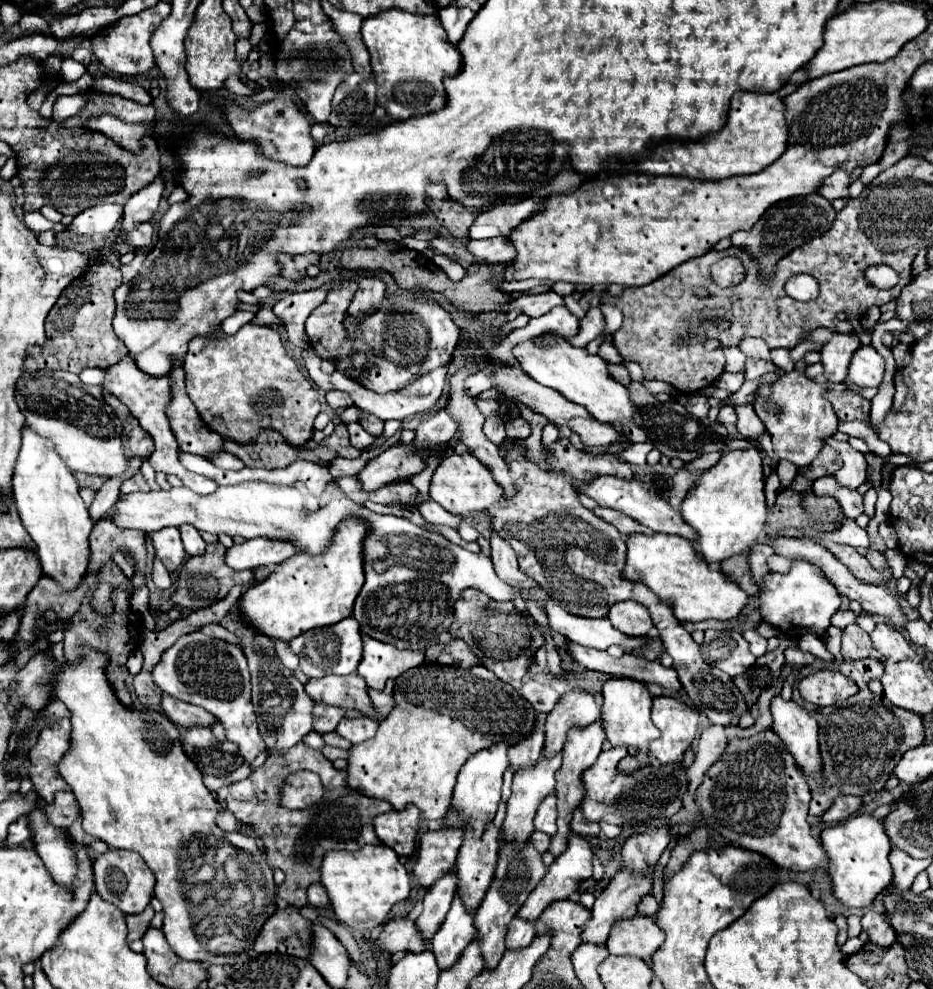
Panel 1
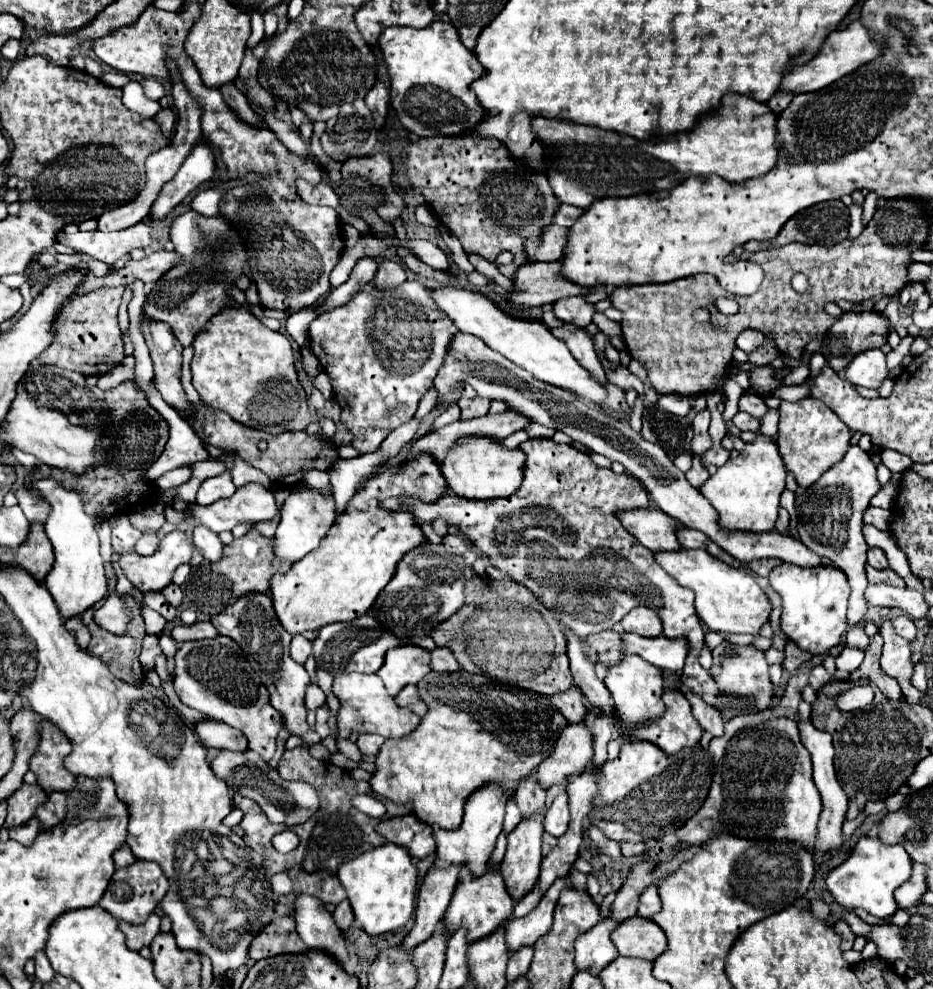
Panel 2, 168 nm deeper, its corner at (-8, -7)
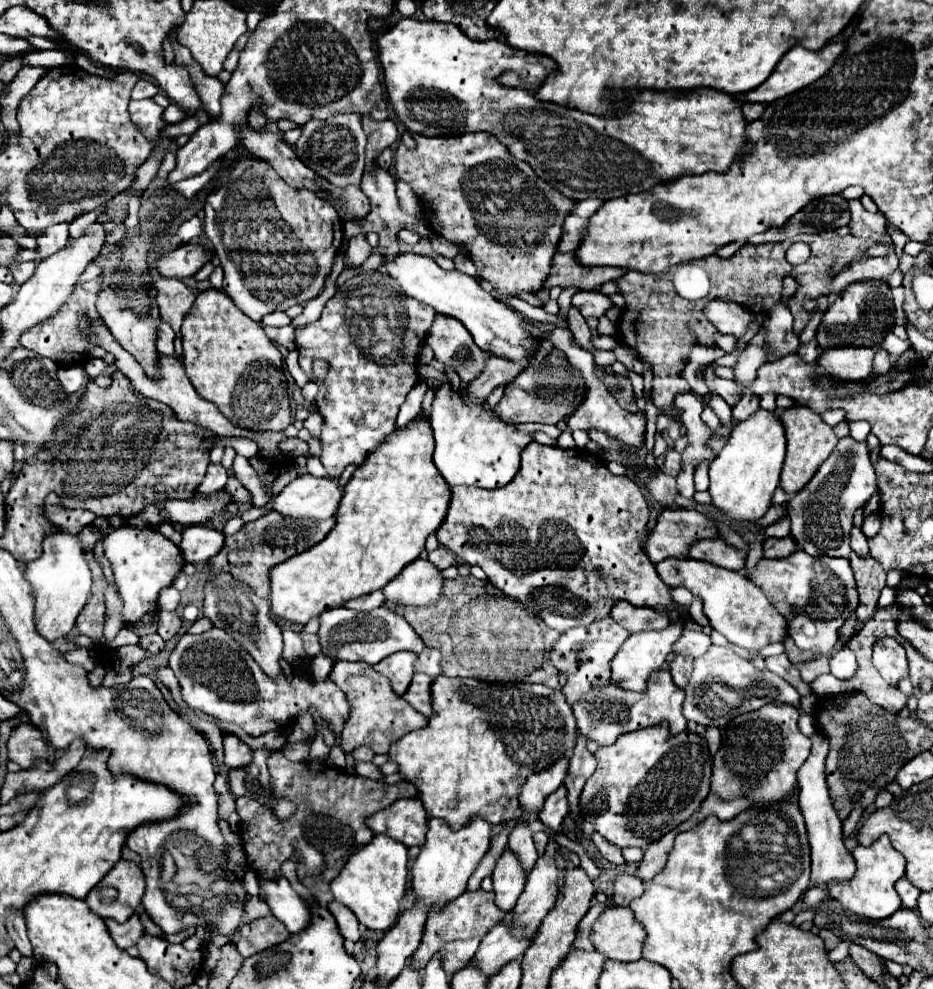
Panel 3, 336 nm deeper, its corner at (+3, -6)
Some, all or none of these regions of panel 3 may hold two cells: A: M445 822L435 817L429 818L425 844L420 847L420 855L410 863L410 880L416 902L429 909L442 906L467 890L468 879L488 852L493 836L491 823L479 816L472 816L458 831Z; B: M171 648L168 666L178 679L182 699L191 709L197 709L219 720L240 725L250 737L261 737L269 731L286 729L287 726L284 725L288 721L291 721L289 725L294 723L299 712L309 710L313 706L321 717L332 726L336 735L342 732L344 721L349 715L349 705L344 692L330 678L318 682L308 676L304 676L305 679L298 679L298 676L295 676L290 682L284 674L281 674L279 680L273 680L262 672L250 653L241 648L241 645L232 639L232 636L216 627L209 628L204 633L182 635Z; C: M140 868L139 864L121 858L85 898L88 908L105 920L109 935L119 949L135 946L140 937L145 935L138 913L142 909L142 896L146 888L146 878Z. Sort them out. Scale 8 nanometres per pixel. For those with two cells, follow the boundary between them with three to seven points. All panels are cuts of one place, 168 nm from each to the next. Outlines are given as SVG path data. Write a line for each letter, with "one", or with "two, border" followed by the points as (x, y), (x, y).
A: one
B: one
C: two, border (137, 913), (134, 912), (121, 923), (113, 919), (105, 920)

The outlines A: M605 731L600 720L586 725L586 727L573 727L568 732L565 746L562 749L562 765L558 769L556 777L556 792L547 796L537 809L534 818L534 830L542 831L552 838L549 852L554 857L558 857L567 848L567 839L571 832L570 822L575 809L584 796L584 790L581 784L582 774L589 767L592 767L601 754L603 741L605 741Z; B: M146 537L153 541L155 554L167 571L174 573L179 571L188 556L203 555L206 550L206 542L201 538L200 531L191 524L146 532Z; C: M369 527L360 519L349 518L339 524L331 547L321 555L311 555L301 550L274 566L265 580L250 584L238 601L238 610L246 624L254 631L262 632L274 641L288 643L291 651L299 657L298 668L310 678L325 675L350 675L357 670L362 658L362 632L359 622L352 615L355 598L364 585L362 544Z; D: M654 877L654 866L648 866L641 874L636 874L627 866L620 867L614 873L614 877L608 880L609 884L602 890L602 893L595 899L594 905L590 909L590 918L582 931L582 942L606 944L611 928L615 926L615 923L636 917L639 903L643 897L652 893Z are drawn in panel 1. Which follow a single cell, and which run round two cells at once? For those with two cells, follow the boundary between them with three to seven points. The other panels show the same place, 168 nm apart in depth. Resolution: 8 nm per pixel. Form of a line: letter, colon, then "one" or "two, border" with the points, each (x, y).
A: two, border (555, 793), (555, 806), (557, 810), (555, 823), (557, 829), (556, 833), (551, 837)
B: two, border (178, 528), (180, 541), (187, 556)
C: two, border (350, 616), (346, 616), (327, 626), (318, 626), (306, 630), (288, 643)
D: one

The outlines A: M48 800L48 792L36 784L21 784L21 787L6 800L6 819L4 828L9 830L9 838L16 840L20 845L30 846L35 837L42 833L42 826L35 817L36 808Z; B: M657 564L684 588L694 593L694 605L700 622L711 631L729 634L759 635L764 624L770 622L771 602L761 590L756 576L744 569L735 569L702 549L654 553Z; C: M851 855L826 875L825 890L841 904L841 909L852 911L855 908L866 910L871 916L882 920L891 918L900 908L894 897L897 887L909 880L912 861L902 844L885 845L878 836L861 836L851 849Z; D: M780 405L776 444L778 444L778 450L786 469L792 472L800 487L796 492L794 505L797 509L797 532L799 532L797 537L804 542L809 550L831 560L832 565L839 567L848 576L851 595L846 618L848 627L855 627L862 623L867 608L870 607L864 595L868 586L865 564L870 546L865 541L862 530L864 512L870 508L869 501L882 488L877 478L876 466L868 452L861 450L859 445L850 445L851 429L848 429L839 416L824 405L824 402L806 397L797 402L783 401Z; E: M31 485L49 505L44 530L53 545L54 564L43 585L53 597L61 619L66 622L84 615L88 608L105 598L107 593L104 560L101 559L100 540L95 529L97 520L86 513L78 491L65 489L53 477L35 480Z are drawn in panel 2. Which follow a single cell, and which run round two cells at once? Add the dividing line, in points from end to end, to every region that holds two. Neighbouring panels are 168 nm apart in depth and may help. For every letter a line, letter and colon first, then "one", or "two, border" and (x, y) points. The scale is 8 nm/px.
A: two, border (33, 818), (31, 817), (21, 825), (13, 826), (9, 830)
B: one
C: one
D: two, border (850, 445), (839, 461), (833, 463), (810, 485), (799, 490)
E: one

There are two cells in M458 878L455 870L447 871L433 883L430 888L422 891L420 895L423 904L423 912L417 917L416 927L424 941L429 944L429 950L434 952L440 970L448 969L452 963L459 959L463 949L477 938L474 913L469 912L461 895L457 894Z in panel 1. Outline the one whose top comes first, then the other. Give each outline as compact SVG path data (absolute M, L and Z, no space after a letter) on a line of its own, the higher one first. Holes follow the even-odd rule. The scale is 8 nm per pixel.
M455 870L447 871L433 883L430 888L422 891L420 895L423 904L423 912L417 917L416 927L427 944L430 944L433 934L439 929L445 920L451 907L451 903L457 894L458 878Z
M456 894L445 920L429 944L440 970L451 967L467 944L477 938L477 934L474 913L466 909L461 895Z

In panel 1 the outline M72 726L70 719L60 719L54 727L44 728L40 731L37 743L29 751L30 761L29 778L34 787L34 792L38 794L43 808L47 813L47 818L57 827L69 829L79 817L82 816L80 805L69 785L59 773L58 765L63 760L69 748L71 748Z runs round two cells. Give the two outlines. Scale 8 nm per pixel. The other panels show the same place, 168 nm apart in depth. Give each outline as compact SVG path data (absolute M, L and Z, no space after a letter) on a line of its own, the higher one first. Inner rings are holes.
M60 719L54 727L40 731L37 743L29 751L29 778L41 802L51 805L57 792L69 791L58 765L71 748L70 719Z
M72 791L57 792L51 805L43 803L47 818L57 827L69 829L82 816L80 805Z

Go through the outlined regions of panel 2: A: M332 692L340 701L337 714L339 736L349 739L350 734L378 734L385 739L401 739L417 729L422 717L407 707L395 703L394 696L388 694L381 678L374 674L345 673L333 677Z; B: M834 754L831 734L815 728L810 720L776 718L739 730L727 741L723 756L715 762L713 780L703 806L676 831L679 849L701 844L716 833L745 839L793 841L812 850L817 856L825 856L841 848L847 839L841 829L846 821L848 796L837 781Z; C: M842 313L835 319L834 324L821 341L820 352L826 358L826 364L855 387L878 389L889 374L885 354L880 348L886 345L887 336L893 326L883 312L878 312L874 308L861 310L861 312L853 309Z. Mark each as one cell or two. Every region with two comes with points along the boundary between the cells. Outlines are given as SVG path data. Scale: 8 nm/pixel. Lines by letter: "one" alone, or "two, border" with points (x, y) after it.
A: one
B: two, border (797, 719), (799, 739), (811, 760), (811, 776), (820, 796), (821, 809), (812, 849)
C: two, border (879, 349), (874, 347), (857, 353), (842, 370), (843, 375)

